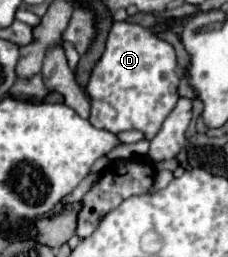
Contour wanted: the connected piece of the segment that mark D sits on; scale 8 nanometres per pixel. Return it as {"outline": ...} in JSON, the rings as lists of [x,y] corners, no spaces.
{"outline":[[[126,21],[114,23],[106,49],[86,87],[90,95],[88,121],[94,127],[108,131],[140,129],[148,135],[148,139],[152,139],[178,103],[180,77],[176,73],[176,61],[176,51],[168,41],[152,35],[140,25]]]}

